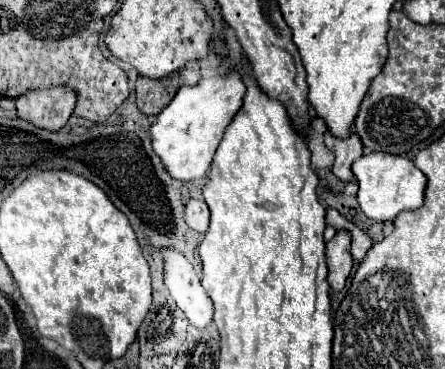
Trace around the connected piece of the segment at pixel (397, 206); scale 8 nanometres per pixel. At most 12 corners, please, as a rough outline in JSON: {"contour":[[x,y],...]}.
{"contour":[[406,156],[352,164],[358,204],[392,222],[424,202],[426,176]]}

